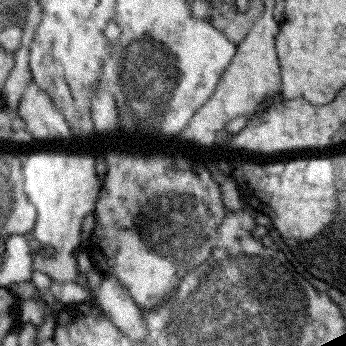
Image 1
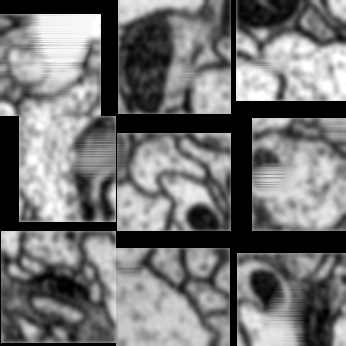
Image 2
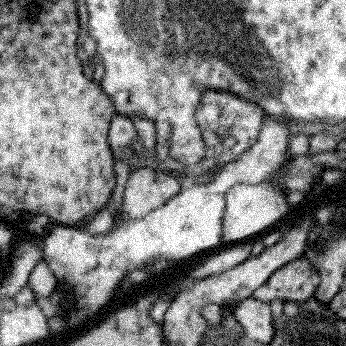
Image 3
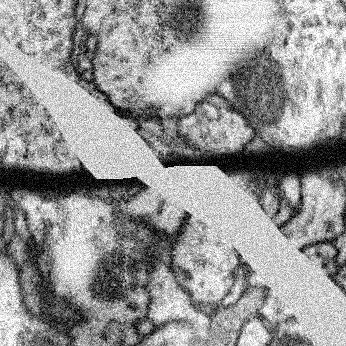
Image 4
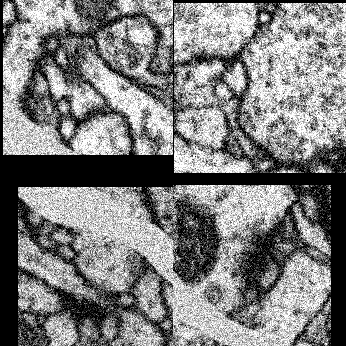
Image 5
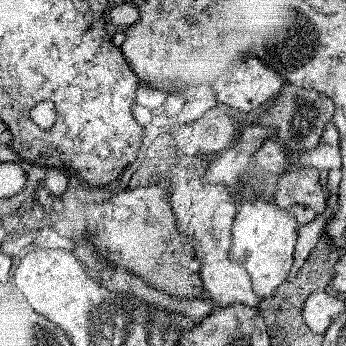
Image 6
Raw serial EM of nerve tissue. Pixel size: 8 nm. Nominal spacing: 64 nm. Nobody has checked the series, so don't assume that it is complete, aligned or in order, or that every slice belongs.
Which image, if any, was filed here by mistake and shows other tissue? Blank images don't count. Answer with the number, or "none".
2

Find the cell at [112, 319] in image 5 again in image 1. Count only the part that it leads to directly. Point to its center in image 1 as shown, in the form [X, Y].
[9, 38]

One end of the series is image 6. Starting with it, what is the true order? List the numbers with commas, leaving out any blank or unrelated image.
6, 4, 5, 3, 1

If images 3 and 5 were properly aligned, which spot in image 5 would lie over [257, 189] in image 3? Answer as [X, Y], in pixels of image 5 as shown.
[97, 102]

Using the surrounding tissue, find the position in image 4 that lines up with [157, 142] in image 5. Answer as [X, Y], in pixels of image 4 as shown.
[162, 217]

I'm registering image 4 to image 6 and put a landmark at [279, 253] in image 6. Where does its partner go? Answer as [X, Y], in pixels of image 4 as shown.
[219, 278]

